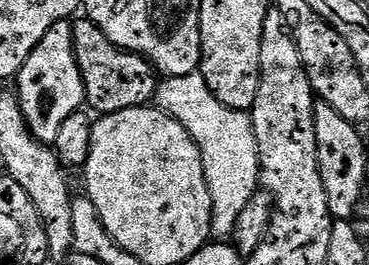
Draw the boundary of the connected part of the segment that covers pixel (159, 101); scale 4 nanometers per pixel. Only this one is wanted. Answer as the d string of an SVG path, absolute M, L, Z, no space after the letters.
M198 71L190 75L164 77L157 84L154 105L182 123L190 139L194 139L202 155L206 187L212 200L212 237L231 238L238 215L242 215L250 195L254 195L260 185L258 139L254 135L251 116L243 109L231 109L218 103L210 87L206 87L206 79Z

